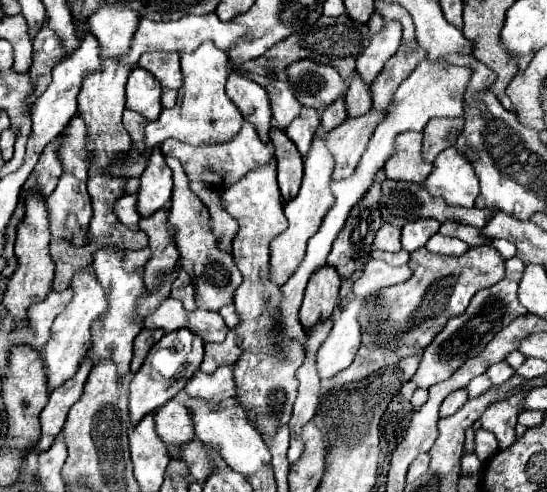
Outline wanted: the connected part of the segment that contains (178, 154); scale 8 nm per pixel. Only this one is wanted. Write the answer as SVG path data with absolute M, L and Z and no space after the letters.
M244 120L240 132L222 144L202 144L202 146L191 146L175 139L167 139L161 145L161 150L165 155L174 156L182 162L186 174L190 180L202 180L214 186L228 188L234 182L238 182L246 172L254 170L256 166L264 166L270 160L270 148L260 142L254 126Z

